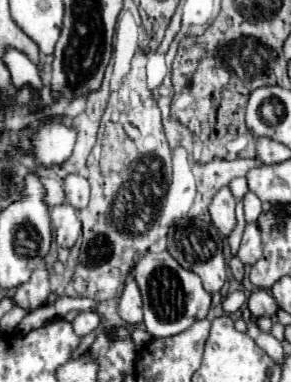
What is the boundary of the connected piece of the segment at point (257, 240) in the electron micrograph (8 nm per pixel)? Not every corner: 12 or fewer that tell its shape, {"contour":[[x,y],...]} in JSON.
{"contour":[[247,224],[239,260],[255,264],[261,256],[261,234],[257,224]]}

